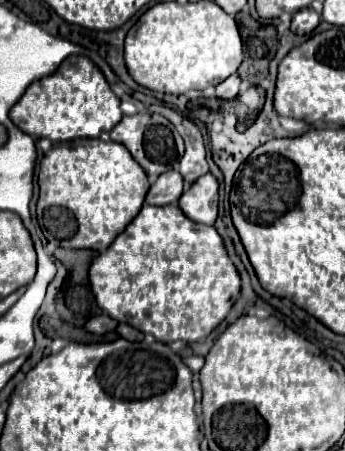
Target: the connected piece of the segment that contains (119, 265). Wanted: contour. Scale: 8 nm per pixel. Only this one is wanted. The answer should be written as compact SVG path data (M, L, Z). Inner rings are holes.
M144 204L138 216L114 238L110 248L92 260L88 270L90 288L98 308L118 322L140 328L152 334L158 342L170 344L174 340L198 342L206 338L230 312L240 296L240 276L230 262L222 238L212 226L192 222L178 206L150 206Z

